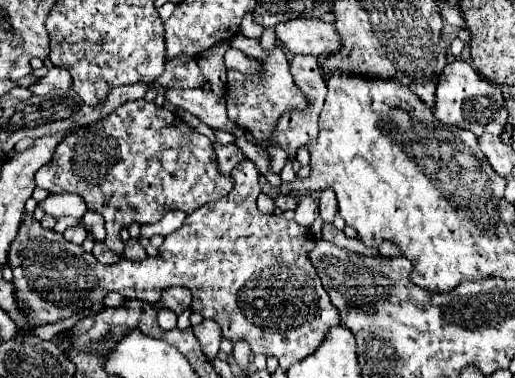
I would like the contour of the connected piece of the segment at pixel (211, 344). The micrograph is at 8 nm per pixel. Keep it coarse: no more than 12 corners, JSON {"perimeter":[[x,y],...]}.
{"perimeter":[[214,321],[192,327],[204,355],[212,361],[220,349]]}

